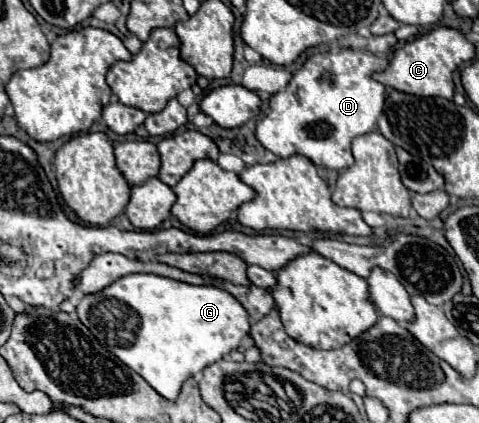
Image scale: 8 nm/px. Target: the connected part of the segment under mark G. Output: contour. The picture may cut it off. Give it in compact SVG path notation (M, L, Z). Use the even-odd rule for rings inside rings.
M129 274L97 294L83 296L83 300L77 304L77 316L103 346L107 346L121 362L143 376L147 384L167 400L177 398L181 384L189 376L195 376L205 366L235 350L243 336L247 336L251 330L249 314L245 314L241 302L237 302L237 298L233 298L229 292L217 286L193 286L155 274Z

